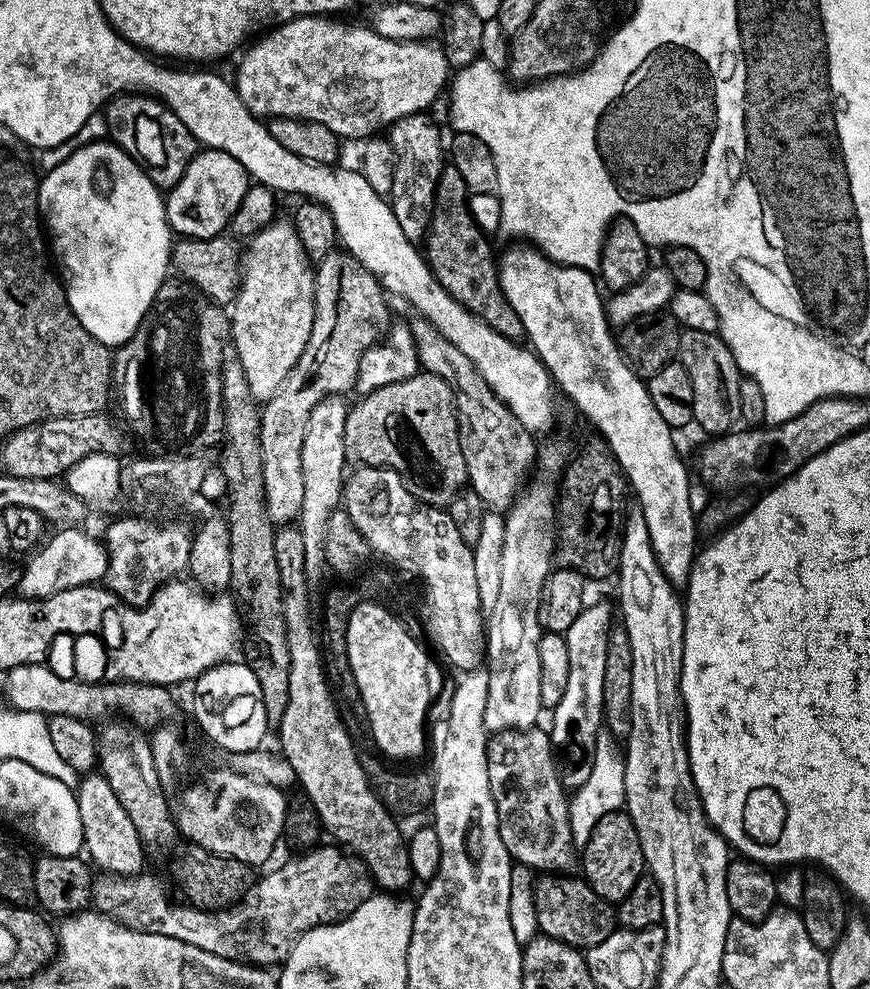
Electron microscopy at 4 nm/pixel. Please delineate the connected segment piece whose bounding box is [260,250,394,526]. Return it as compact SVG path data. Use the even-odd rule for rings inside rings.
M333 250L315 265L314 275L316 277L316 285L314 286L314 326L310 330L310 342L306 342L306 350L302 350L302 358L298 358L298 362L294 366L294 370L290 370L290 374L282 382L282 386L278 389L270 399L263 405L260 412L260 445L262 446L262 482L264 483L264 505L268 511L268 517L272 520L273 525L288 526L299 517L302 510L302 438L306 434L306 418L310 414L310 410L314 408L327 396L338 396L348 394L353 391L356 383L356 375L358 374L358 362L362 362L362 354L366 354L366 350L370 346L374 346L380 340L384 339L385 332L388 331L393 323L394 317L388 313L389 297L384 291L384 287L374 278L374 274L370 274L370 270L366 270L366 266L362 266L362 262L358 262L358 258L354 258L346 250Z

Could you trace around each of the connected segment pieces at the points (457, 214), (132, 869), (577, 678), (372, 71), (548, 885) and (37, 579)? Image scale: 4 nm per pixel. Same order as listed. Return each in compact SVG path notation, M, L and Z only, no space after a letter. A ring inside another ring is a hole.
M445 167L436 183L436 203L432 209L432 219L428 221L426 233L426 259L432 275L458 302L473 312L482 322L493 327L498 334L515 341L525 339L522 318L506 298L500 285L497 261L492 260L492 248L484 237L482 229L476 225L474 217L468 213L470 193L462 174L454 167Z
M99 772L83 775L76 786L76 801L81 815L84 848L93 860L91 860L91 863L94 866L96 864L99 871L114 875L135 877L141 873L145 869L144 855L146 855L146 850L141 842L140 835L134 827L134 822L131 821L129 814L123 809L117 794L111 789L106 778Z
M589 603L563 633L566 658L570 658L570 674L566 674L566 690L562 690L562 698L550 712L550 735L553 741L565 740L570 747L585 754L594 752L596 739L602 731L602 678L606 675L608 635L614 627L612 616L614 620L613 605L611 608L608 604Z
M327 15L295 16L293 20L287 20L284 24L278 24L267 29L259 39L252 43L249 43L247 47L243 49L243 52L245 51L244 57L241 58L240 65L236 68L236 80L234 79L236 93L239 94L242 98L242 102L252 113L261 118L285 116L286 118L294 118L296 120L313 120L329 128L335 136L341 138L347 138L347 136L349 136L352 140L358 139L357 141L361 138L371 138L377 135L381 130L391 126L398 118L415 116L428 110L428 107L439 98L440 91L442 91L443 88L445 91L446 85L450 80L448 59L444 57L444 49L439 43L382 38L377 32L373 32L371 27L364 26L364 28L355 28L352 24L343 24L340 18L329 18Z
M544 874L544 875L541 875L539 877L539 879L537 879L535 881L535 892L533 894L533 898L534 898L534 906L536 907L536 910L537 910L537 926L539 928L539 931L541 933L543 933L543 935L545 935L545 936L549 936L550 938L554 938L555 940L561 940L561 942L564 944L571 944L573 948L583 949L585 947L584 932L600 932L600 933L596 933L596 934L607 933L610 928L610 925L608 925L608 923L610 923L610 922L613 923L613 920L614 920L613 905L611 903L609 903L609 901L603 900L603 898L601 898L601 896L597 892L595 892L595 890L592 889L590 885L588 885L587 880L585 880L583 878L577 878L577 880L575 880L575 878L572 877L572 874L564 874L564 875Z
M76 526L53 531L31 553L29 562L23 566L18 583L19 595L26 600L45 600L47 596L58 594L62 590L77 588L83 584L95 585L103 581L104 571L108 565L108 554L103 543L92 536L87 536ZM52 536L52 537L51 537Z

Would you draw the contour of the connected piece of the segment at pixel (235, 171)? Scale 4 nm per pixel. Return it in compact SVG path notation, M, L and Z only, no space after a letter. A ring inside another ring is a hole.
M213 148L197 151L164 201L169 228L177 237L193 240L208 240L221 235L231 225L232 215L238 210L249 186L249 174L238 158L230 158L230 154Z

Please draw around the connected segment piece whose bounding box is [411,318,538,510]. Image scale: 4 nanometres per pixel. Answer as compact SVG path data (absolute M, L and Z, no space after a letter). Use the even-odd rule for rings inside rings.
M420 318L417 321L417 324L411 325L411 330L413 338L416 339L416 349L423 371L442 377L454 393L454 411L459 427L466 437L461 439L460 445L466 458L471 491L476 492L489 509L507 510L512 507L512 501L521 491L537 459L538 447L536 448L535 442L532 441L535 440L533 433L528 432L526 426L492 392L470 358L466 358L466 354L462 354L457 346L452 345L427 320Z

